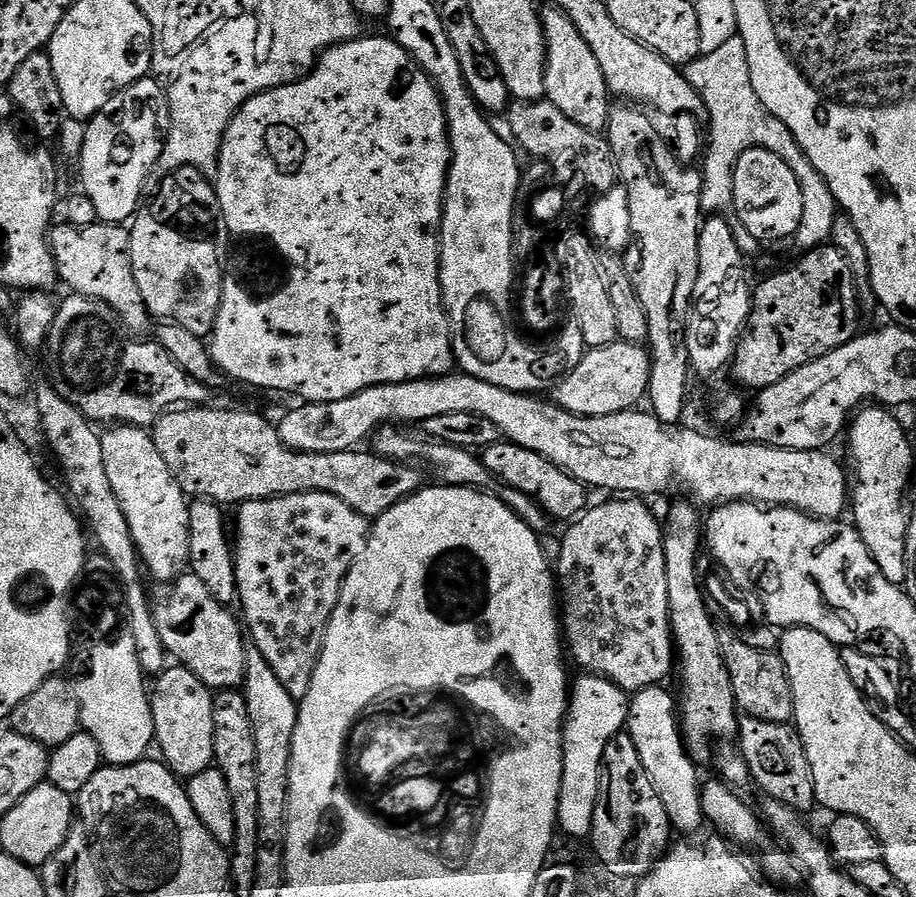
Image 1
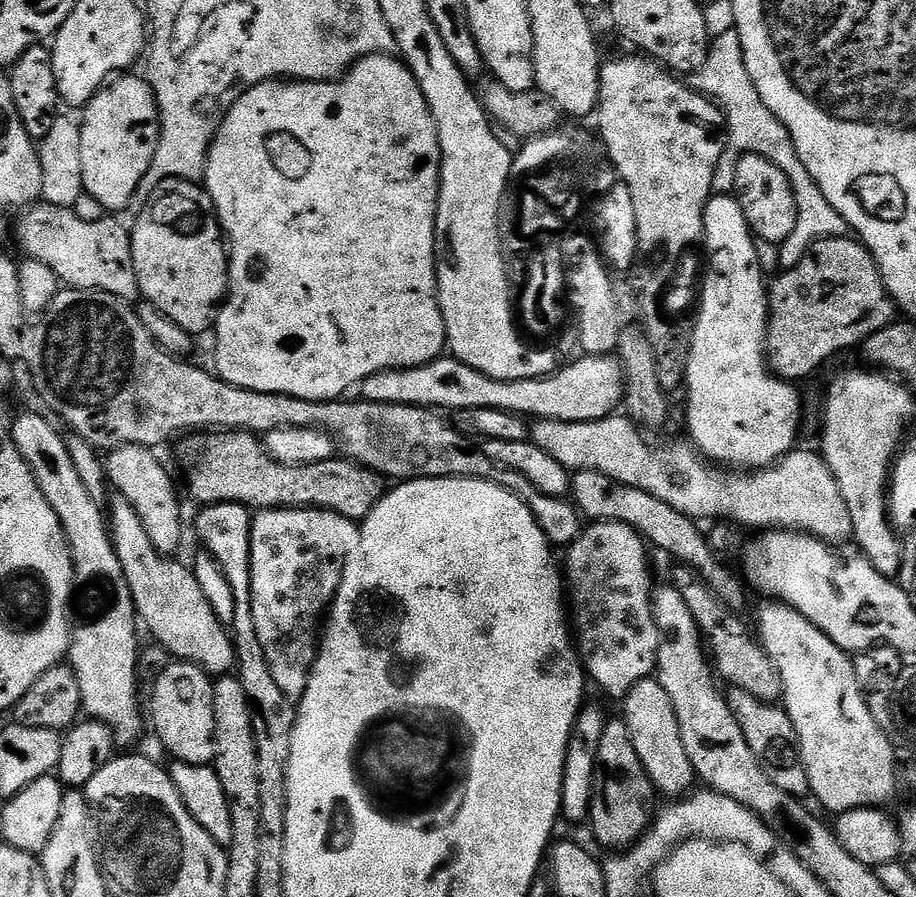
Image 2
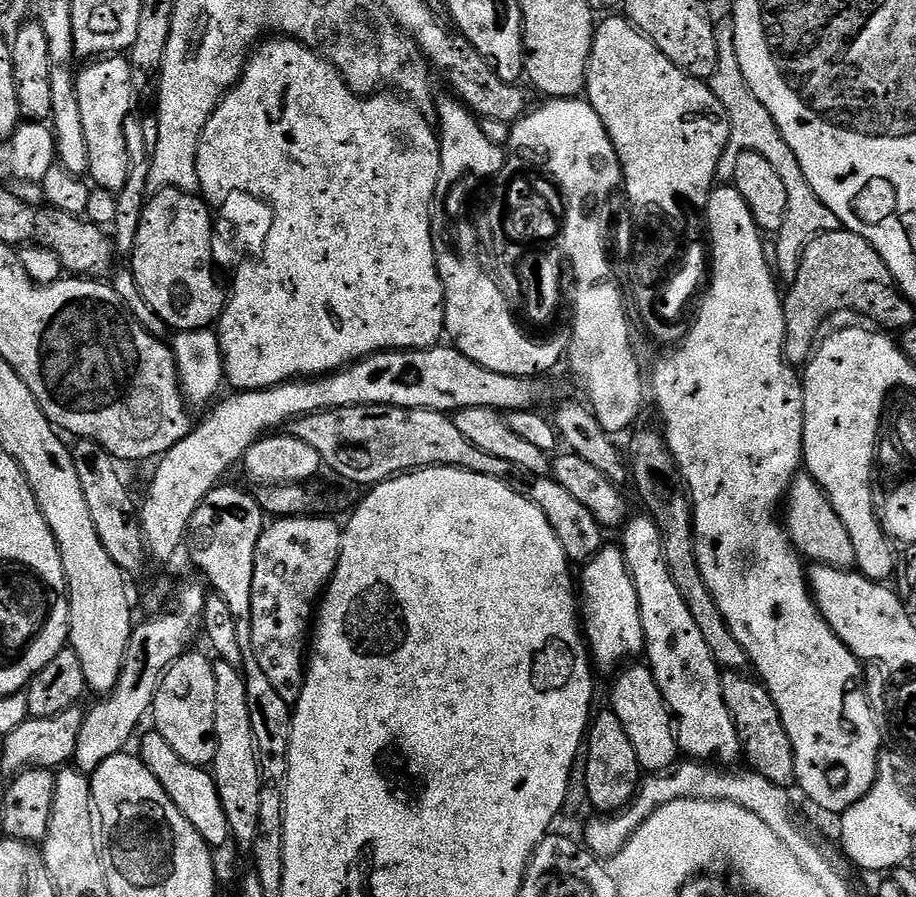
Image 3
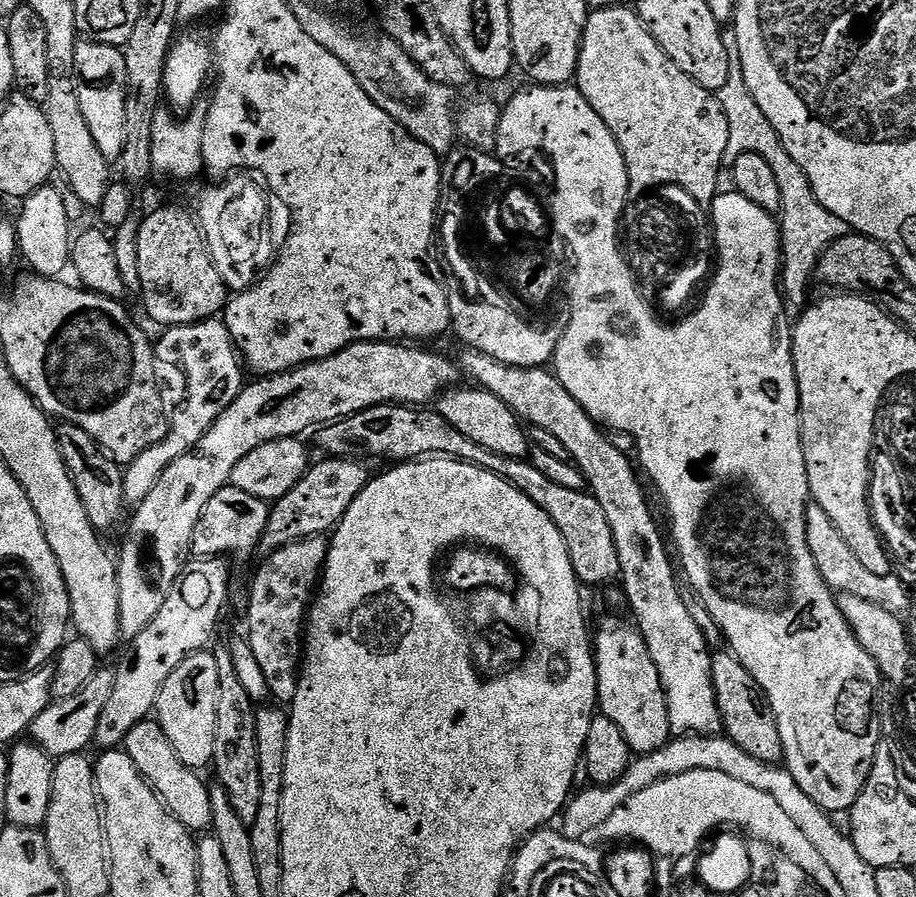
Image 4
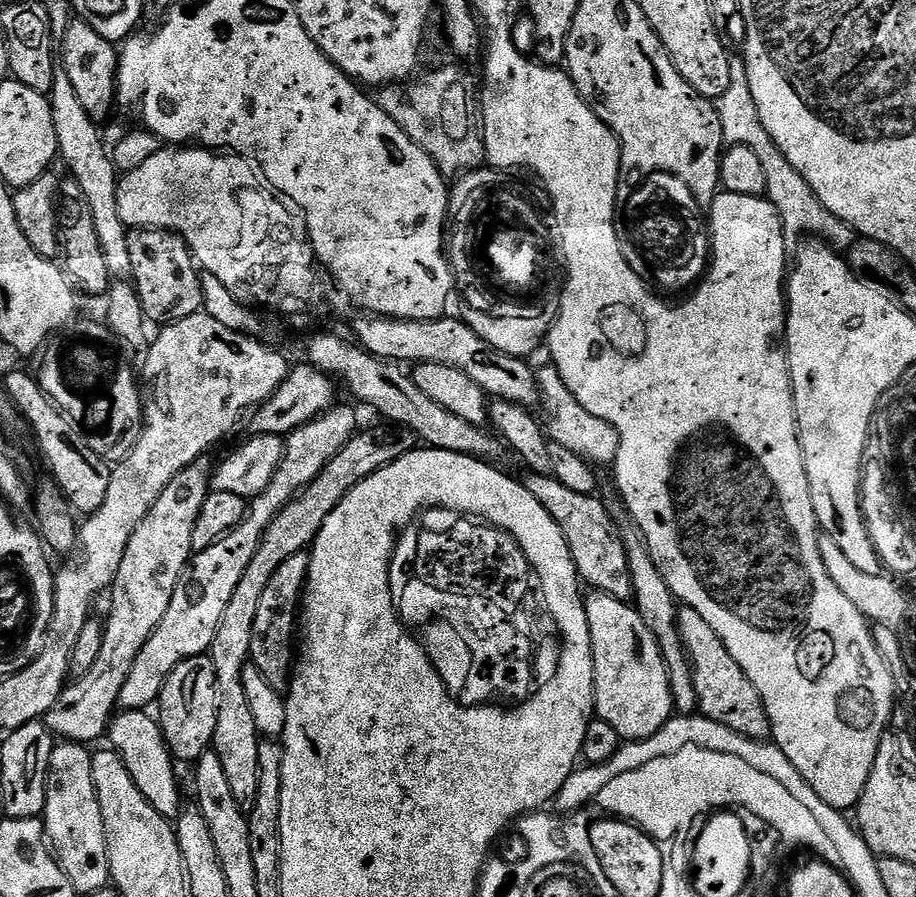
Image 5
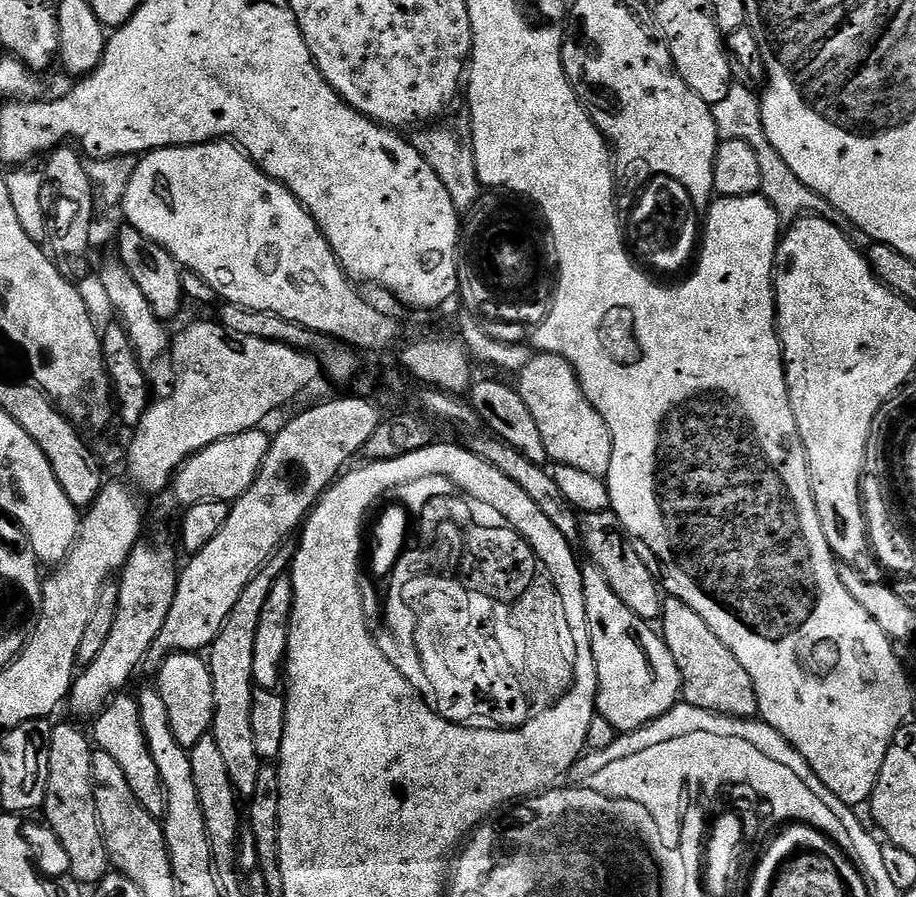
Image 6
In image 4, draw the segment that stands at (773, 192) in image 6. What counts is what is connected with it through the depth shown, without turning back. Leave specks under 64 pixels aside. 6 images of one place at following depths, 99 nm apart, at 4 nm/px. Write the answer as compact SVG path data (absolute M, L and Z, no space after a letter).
M722 31L722 42L729 48L730 54L730 78L726 78L726 86L722 86L718 94L730 130L730 138L726 142L726 157L733 161L747 152L758 154L758 158L766 158L770 170L774 170L774 178L778 178L778 190L782 190L782 208L785 213L788 211L786 247L782 252L782 267L778 279L789 313L796 314L805 307L804 291L807 290L808 283L814 280L816 263L820 260L820 255L835 240L849 235L850 229L846 222L842 222L842 218L830 214L830 210L826 210L826 206L818 202L802 166L798 166L798 162L790 158L786 146L782 146L782 138L778 138L778 130L770 126L770 118L766 118L758 102L754 102L754 94L750 94L750 86L746 86L740 55L735 48L735 31Z

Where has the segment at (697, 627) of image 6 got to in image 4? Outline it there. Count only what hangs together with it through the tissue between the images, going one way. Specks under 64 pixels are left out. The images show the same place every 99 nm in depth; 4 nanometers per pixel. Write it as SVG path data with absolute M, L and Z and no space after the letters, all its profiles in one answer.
M717 651L712 657L712 681L716 705L724 723L723 735L732 740L734 746L746 750L750 758L758 758L760 762L773 766L779 765L784 758L782 734L778 734L778 722L774 718L768 695L762 686L758 686L758 682L754 682L754 674L742 666L738 657L732 655L731 651L723 651Z

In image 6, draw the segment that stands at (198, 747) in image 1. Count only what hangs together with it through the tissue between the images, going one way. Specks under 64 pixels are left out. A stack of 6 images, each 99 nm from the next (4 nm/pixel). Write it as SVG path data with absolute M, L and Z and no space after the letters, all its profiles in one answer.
M175 652L167 656L158 669L158 687L162 702L166 702L166 714L170 714L170 730L184 748L191 750L212 730L214 718L214 686L208 669L208 661L194 652Z

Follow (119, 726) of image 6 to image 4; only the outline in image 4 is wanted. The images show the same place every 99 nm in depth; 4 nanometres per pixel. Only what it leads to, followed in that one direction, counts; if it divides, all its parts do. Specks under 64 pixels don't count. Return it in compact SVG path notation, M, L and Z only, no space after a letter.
M155 718L140 720L130 734L126 734L122 745L123 752L128 755L130 762L138 766L138 774L156 791L160 801L186 826L193 834L204 834L212 827L213 807L210 802L210 787L197 769L186 766L178 754L174 754L174 746L170 746L170 738L162 730Z

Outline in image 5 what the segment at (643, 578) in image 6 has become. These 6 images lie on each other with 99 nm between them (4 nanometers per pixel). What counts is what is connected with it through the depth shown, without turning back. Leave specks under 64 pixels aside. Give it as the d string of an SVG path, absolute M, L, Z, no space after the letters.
M532 472L528 474L528 477L523 477L522 483L527 486L530 490L530 494L534 494L534 498L538 498L538 502L542 502L542 506L544 509L548 511L550 514L550 518L554 518L554 522L558 522L558 526L562 530L562 534L566 538L566 542L568 543L568 549L570 550L570 558L574 562L574 566L576 567L576 575L580 577L581 581L585 585L588 584L592 587L592 590L595 590L597 593L606 595L606 596L613 596L614 598L618 598L619 600L623 600L625 602L631 601L633 599L632 591L634 590L634 582L632 581L632 575L630 574L630 562L626 558L626 546L624 545L624 540L620 536L620 527L612 521L612 515L608 512L607 503L602 499L599 500L599 495L593 494L587 496L586 494L577 494L575 493L574 489L570 486L566 486L562 481L556 479L555 476L543 476L542 474L538 474L537 472Z

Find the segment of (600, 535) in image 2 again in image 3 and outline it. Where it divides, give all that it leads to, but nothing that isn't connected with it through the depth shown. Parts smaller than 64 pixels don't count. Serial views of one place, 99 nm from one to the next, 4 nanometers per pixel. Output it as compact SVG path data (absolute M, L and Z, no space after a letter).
M605 546L601 548L598 554L594 554L592 559L588 561L587 564L583 565L582 571L584 572L581 576L578 576L578 608L582 613L582 635L587 643L588 650L590 653L590 660L597 669L600 668L604 672L615 673L617 670L623 669L625 665L632 660L636 655L643 653L645 651L644 647L644 631L642 630L642 610L638 606L638 590L634 590L634 582L632 581L632 576L628 573L628 567L626 566L626 558L623 552L620 551L619 547L616 546Z

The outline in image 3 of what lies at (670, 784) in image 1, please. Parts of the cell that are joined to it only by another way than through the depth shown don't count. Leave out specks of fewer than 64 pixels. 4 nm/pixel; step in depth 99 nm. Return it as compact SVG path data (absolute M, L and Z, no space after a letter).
M636 666L625 667L615 677L617 680L612 688L610 710L618 714L618 722L626 726L626 734L630 734L630 743L634 745L634 754L638 754L641 769L648 774L669 771L677 763L678 757L673 713L664 700L662 690L658 690L658 682L654 682L651 668L632 667Z

